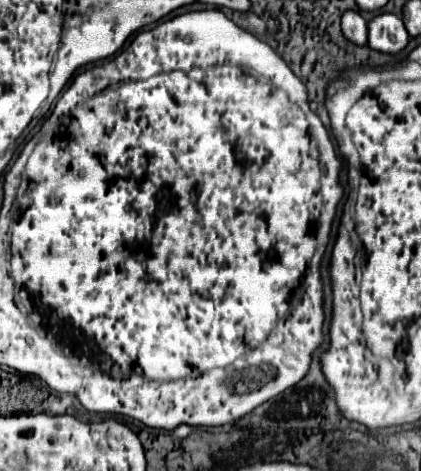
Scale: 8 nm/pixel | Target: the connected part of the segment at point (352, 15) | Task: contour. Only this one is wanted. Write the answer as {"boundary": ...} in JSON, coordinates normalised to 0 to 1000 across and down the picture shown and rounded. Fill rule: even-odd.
{"boundary":[[[827,23],[827,32],[817,32],[812,70],[841,96],[869,96],[874,91],[874,57],[869,57],[865,36],[850,23]]]}

